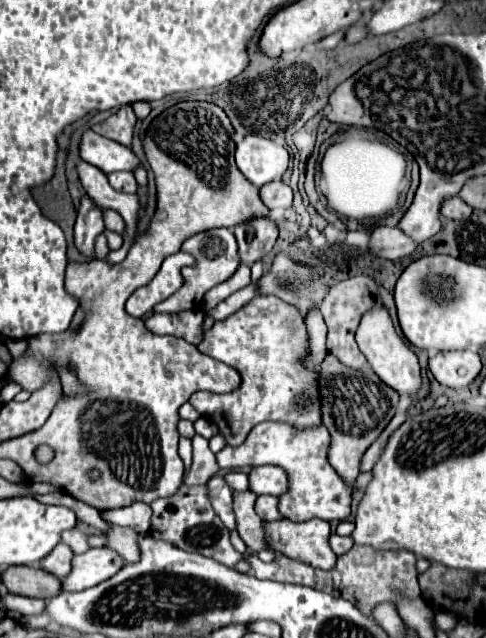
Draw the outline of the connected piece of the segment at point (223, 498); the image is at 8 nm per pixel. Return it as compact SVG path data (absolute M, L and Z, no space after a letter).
M213 476L207 482L209 488L209 496L211 496L211 504L217 512L217 516L223 520L223 524L229 530L237 530L235 528L235 512L233 512L233 492L231 488L227 488L225 480L221 476Z

